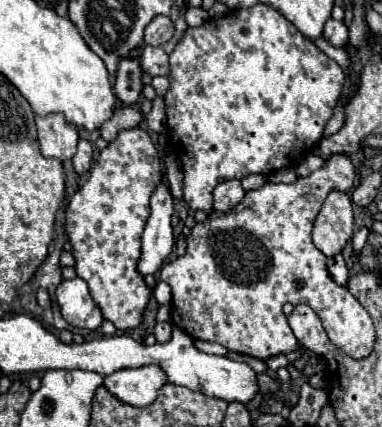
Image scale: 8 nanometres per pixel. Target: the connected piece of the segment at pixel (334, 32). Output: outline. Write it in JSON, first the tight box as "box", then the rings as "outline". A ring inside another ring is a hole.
{"box":[322,18,348,48],"outline":[[[328,18],[326,24],[324,24],[324,32],[322,36],[336,48],[342,48],[348,44],[348,28],[344,26],[344,22],[338,22],[338,20],[332,20]]]}

